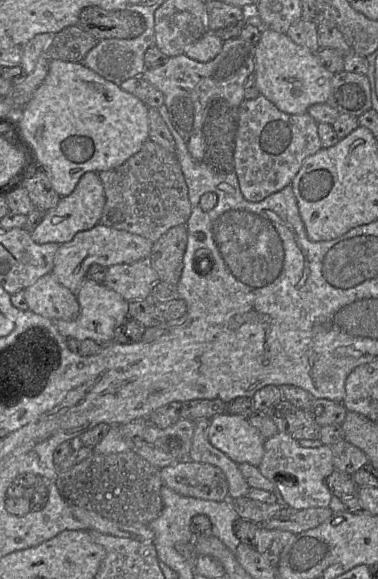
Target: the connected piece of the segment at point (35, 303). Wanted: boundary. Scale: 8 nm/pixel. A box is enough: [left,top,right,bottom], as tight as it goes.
[24,273,80,321]

